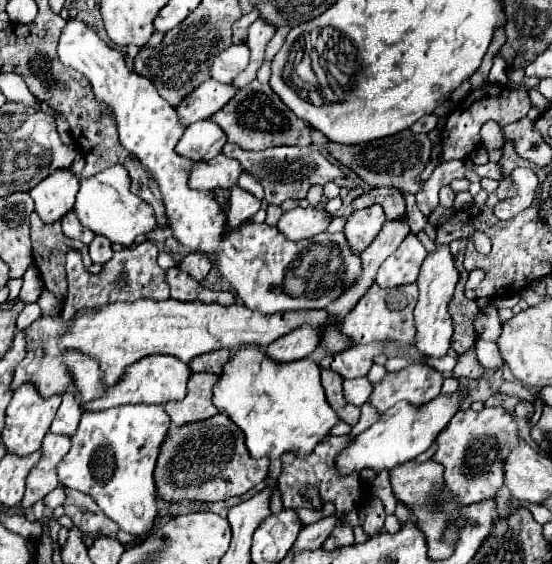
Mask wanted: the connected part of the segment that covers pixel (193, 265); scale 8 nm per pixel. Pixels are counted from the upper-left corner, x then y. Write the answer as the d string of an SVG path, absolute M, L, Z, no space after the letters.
M189 253L183 261L181 261L181 271L187 271L193 279L197 279L197 281L201 281L207 273L209 273L209 269L211 269L213 265L211 265L211 259L207 257L207 255L203 255L203 253Z

